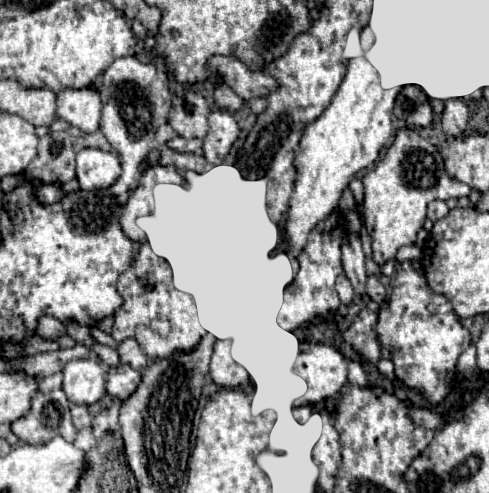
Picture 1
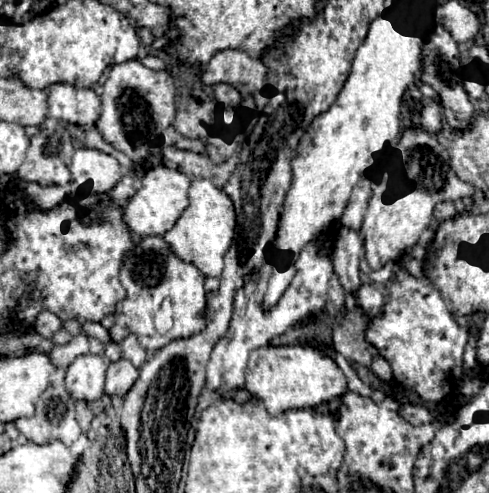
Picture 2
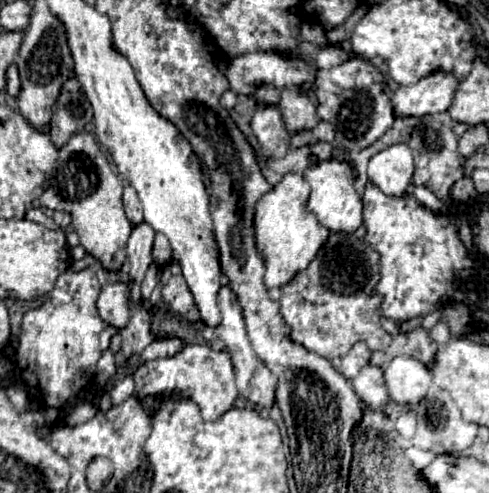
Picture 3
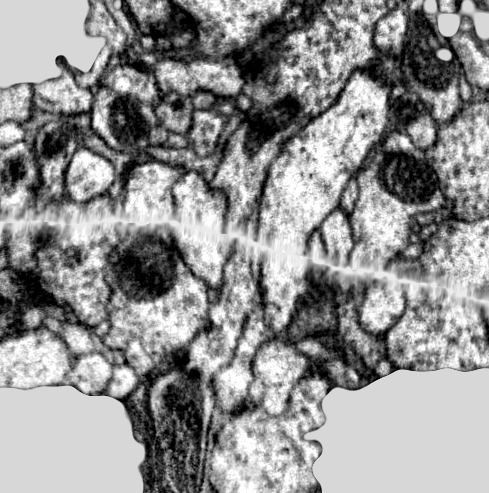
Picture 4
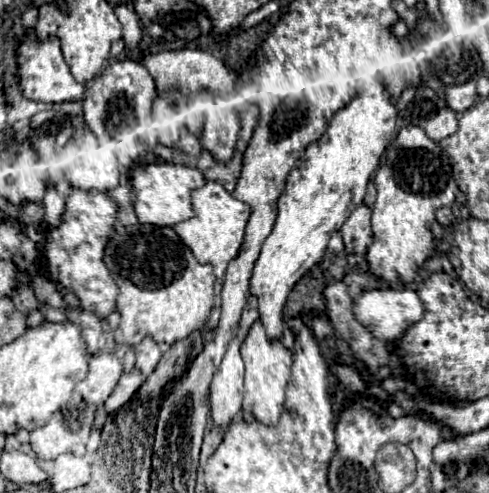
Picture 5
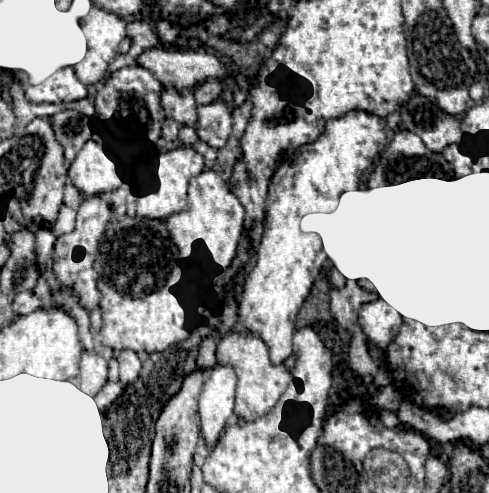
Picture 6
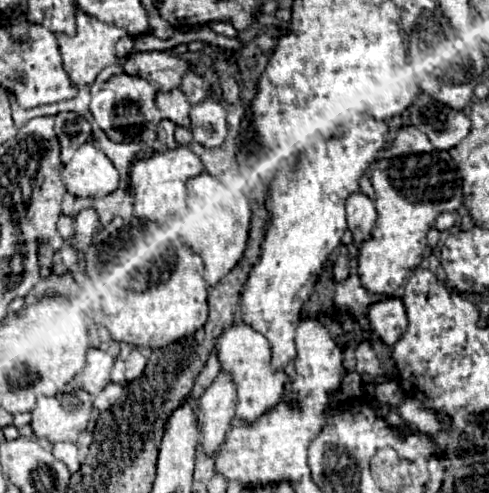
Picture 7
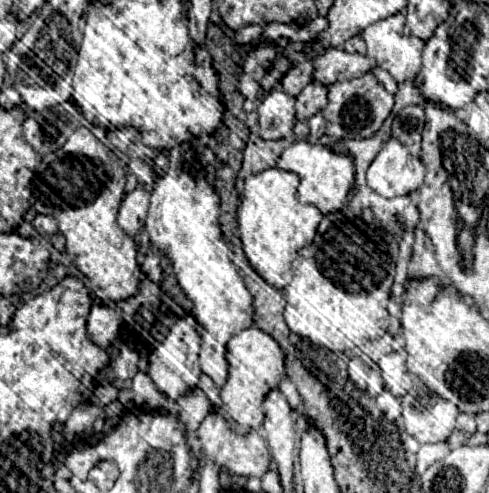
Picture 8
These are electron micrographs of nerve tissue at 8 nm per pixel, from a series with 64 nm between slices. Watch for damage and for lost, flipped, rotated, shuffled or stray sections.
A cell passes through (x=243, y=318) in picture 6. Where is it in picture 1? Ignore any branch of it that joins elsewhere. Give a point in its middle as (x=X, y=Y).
(x=347, y=138)

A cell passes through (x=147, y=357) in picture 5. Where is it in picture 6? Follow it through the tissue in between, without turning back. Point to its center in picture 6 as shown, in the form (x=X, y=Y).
(x=130, y=365)

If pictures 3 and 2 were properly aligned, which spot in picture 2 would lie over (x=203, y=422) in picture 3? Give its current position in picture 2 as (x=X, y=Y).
(x=278, y=422)

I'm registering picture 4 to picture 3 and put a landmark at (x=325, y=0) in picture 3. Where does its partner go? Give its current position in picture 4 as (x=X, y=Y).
(x=151, y=8)

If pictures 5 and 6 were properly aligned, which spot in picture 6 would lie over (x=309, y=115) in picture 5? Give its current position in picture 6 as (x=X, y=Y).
(x=300, y=118)

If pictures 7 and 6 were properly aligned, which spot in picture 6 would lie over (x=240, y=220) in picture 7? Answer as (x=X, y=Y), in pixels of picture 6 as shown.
(x=236, y=224)

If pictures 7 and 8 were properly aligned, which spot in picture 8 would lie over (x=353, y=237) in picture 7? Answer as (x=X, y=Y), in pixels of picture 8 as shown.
(x=140, y=240)

